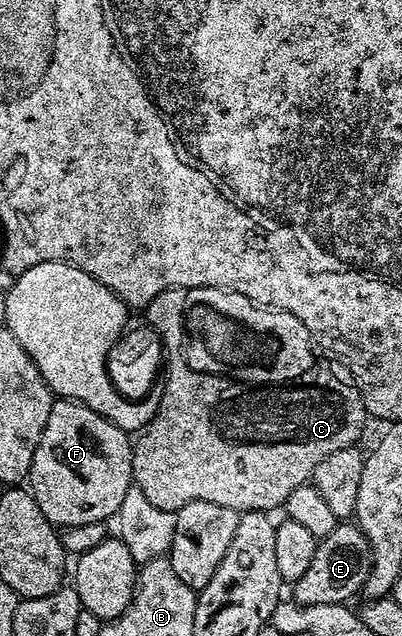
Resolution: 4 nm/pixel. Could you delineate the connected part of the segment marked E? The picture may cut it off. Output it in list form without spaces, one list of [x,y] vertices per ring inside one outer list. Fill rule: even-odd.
[[[337,523],[334,531],[330,531],[330,535],[319,538],[314,551],[314,560],[310,563],[310,567],[307,568],[306,572],[302,574],[302,579],[298,579],[291,586],[293,593],[291,593],[291,596],[300,605],[345,604],[351,602],[351,597],[363,590],[366,583],[366,575],[370,575],[370,567],[372,566],[371,552],[372,548],[359,525],[355,523]]]

